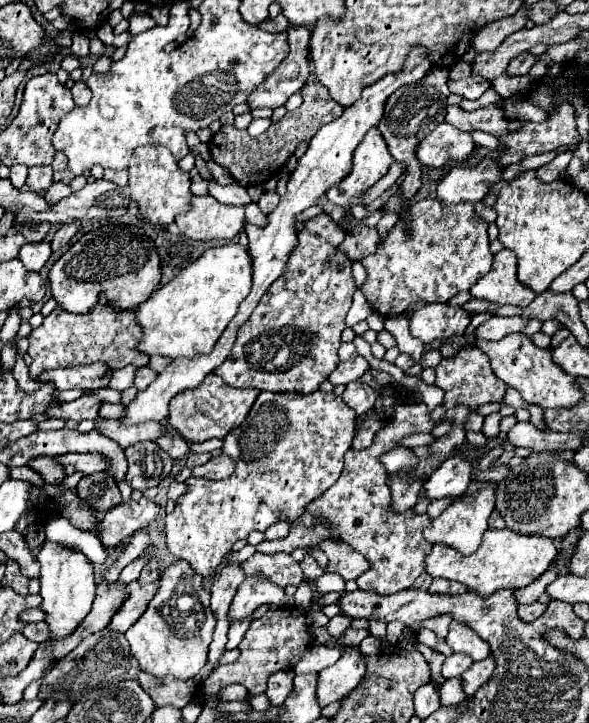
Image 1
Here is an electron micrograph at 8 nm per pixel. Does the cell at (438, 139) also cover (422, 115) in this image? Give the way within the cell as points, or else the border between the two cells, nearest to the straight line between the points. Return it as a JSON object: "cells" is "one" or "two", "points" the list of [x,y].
{"cells":"two","points":[[424,169],[416,155],[416,149],[445,120]]}

